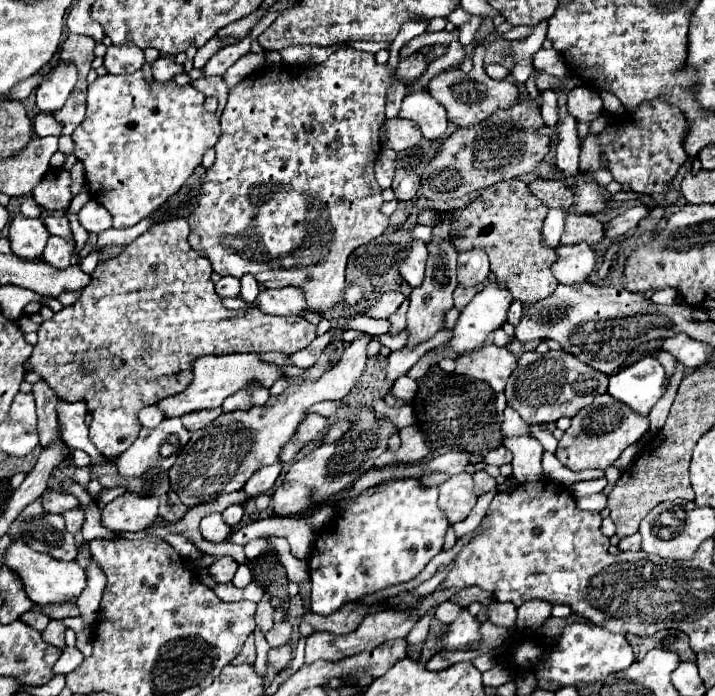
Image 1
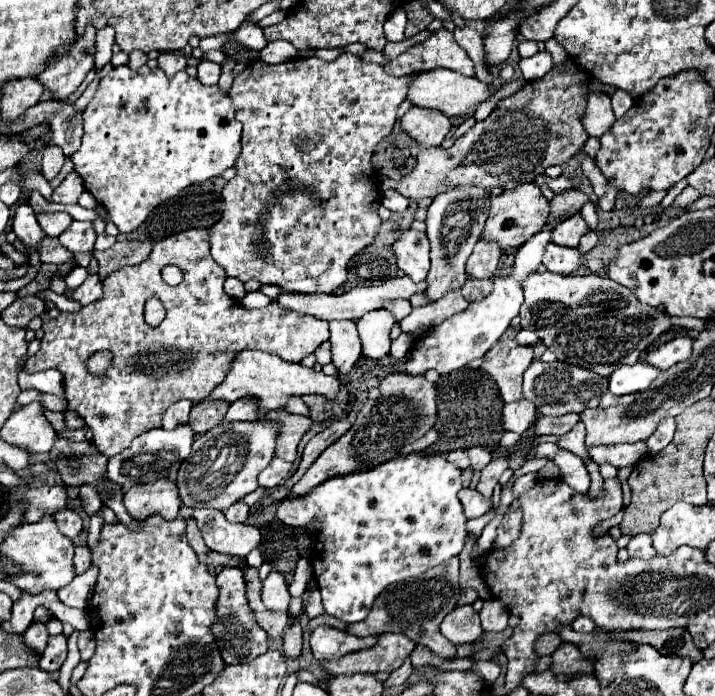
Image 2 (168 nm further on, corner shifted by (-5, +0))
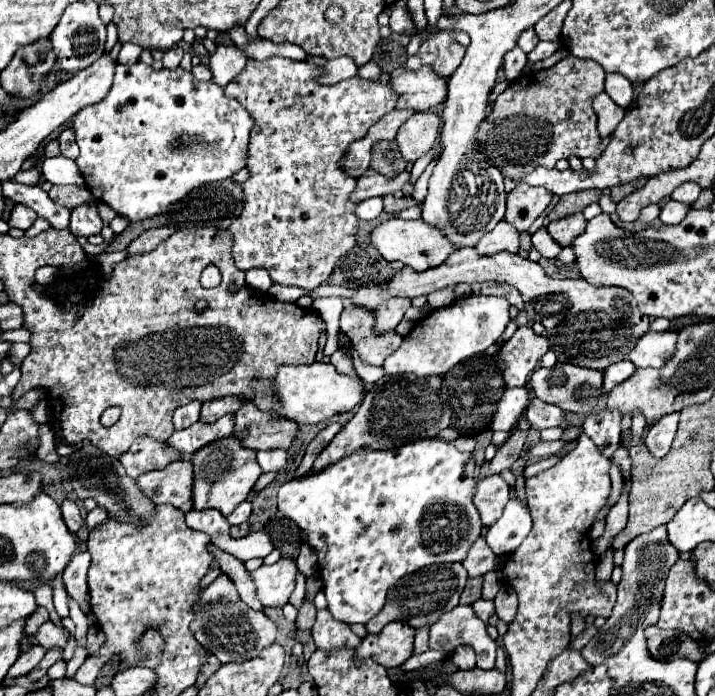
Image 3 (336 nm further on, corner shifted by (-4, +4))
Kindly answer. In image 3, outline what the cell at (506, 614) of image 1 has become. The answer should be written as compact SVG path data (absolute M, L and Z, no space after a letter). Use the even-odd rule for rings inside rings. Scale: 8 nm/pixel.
M477 600L475 604L473 604L473 608L475 608L475 612L479 614L479 618L483 620L483 622L489 622L489 618L495 614L495 602L493 600Z

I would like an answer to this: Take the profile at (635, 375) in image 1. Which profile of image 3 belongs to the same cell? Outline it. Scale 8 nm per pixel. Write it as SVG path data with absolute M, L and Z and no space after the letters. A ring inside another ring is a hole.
M621 360L621 362L617 362L617 364L613 364L613 366L609 366L603 374L605 374L605 392L609 392L613 386L617 386L617 384L621 384L621 382L625 382L627 378L631 378L633 374L635 374L635 370L637 370L637 366L633 364L633 362L629 362L629 360Z

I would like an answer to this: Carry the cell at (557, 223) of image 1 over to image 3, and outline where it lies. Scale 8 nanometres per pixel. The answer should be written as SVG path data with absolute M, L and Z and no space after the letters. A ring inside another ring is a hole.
M467 296L453 304L435 310L427 318L419 320L411 334L403 338L403 344L385 360L385 374L415 374L415 376L441 376L447 374L455 364L475 354L485 352L499 340L507 328L509 300L503 296Z

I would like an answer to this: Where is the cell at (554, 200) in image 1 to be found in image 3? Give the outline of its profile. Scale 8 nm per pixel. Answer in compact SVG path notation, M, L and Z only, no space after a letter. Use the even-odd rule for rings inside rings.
M581 190L581 192L561 196L559 202L555 204L555 208L547 214L547 218L549 220L559 220L559 218L571 216L575 212L581 212L591 202L597 202L599 196L601 196L601 190Z

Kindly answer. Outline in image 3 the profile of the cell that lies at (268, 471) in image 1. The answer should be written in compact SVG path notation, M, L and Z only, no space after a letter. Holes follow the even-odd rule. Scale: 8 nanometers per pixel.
M265 450L265 452L257 452L257 462L263 468L263 472L283 470L285 464L287 464L287 452L285 450Z

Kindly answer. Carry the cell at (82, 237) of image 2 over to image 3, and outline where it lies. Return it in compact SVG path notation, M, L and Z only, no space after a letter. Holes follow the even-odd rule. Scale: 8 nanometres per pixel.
M85 204L79 206L71 212L71 222L69 222L69 232L73 236L93 236L99 234L103 228L103 222L97 214L97 206L95 204Z

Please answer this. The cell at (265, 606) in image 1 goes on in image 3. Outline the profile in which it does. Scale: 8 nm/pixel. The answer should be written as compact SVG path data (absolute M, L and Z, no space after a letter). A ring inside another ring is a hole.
M281 558L271 566L259 566L251 576L257 586L257 596L263 606L283 606L295 586L297 566L289 558Z

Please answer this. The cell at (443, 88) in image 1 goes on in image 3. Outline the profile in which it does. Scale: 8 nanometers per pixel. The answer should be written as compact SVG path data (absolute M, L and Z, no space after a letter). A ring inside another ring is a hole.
M423 66L417 72L395 68L391 72L393 90L399 94L397 108L413 108L425 112L439 106L447 98L447 78L439 76L433 68Z

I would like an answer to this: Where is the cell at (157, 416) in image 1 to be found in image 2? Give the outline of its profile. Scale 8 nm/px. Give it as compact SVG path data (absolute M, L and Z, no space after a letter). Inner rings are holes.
M180 400L176 404L172 404L166 412L164 412L164 420L162 420L162 428L166 430L174 430L182 424L188 424L188 414L190 414L190 408L194 404L190 400Z

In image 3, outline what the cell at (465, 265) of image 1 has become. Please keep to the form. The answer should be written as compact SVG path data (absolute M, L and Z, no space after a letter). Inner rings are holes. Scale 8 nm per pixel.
M499 222L491 232L483 234L475 250L481 256L493 256L497 252L517 252L519 250L519 232L505 222Z

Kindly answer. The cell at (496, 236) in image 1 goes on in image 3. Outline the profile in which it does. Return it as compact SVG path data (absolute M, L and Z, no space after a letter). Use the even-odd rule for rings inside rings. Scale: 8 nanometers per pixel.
M521 182L507 194L507 212L503 220L513 224L519 232L525 232L547 210L549 202L549 190Z

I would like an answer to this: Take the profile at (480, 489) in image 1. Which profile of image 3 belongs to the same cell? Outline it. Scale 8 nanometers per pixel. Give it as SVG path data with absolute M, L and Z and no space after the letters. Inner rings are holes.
M513 430L511 436L509 436L509 440L501 448L497 448L495 458L489 462L489 474L499 474L501 470L509 468L521 456L525 438L527 438L527 432Z

